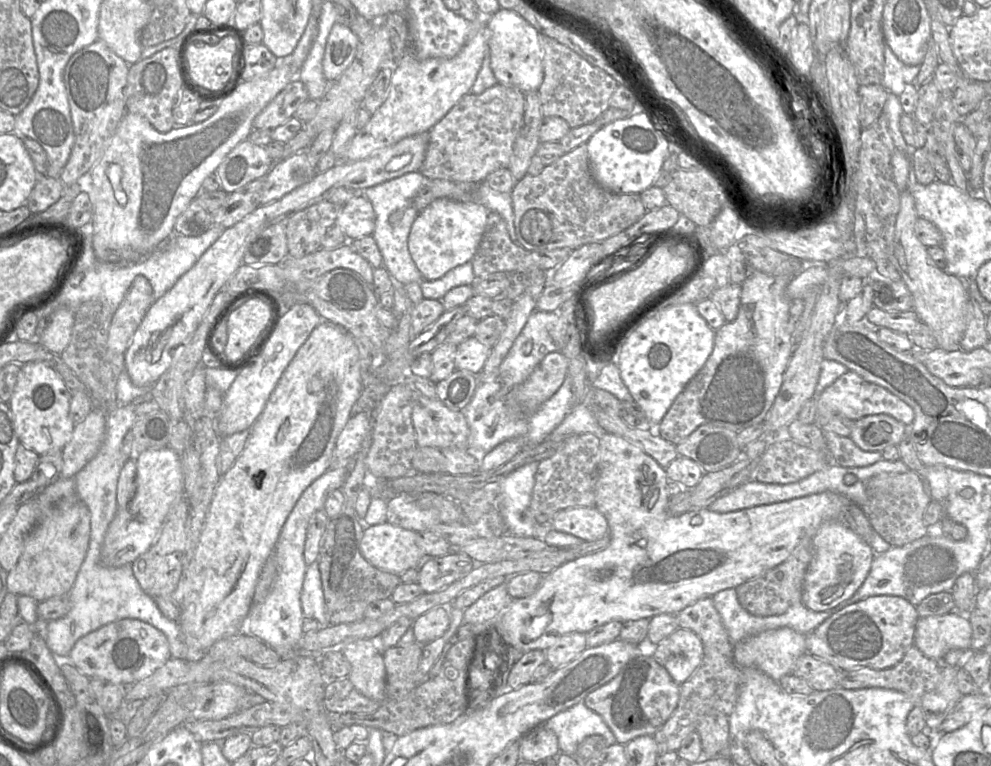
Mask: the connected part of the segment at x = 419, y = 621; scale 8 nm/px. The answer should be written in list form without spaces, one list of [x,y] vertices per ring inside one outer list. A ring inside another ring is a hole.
[[[446,606],[435,607],[413,621],[415,639],[421,645],[442,637],[450,625],[450,613]]]

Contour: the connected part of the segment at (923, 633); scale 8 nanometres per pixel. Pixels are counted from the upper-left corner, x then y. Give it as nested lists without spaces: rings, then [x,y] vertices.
[[[957,611],[939,616],[919,617],[914,643],[925,656],[941,661],[953,649],[971,649],[972,627],[965,614]]]

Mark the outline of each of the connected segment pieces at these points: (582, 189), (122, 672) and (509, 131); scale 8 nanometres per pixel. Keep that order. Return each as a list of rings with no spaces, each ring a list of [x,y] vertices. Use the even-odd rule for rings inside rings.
[[[587,143],[581,144],[572,151],[565,153],[554,163],[545,166],[540,174],[536,176],[526,174],[522,179],[516,182],[510,195],[512,198],[512,205],[514,211],[514,227],[516,234],[516,243],[529,252],[546,251],[561,248],[569,248],[573,251],[585,244],[595,242],[601,243],[605,239],[614,236],[632,226],[639,219],[641,219],[647,212],[646,207],[643,204],[639,194],[615,194],[608,190],[605,190],[594,180],[590,171]]]
[[[121,619],[78,639],[68,661],[90,679],[131,685],[151,675],[170,658],[168,640],[160,630],[138,619]]]
[[[499,83],[481,94],[466,94],[428,132],[420,173],[428,179],[481,183],[494,171],[508,168],[524,107],[525,93]]]

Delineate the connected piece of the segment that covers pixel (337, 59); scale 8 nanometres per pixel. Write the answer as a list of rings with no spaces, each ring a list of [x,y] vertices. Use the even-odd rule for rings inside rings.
[[[338,20],[327,37],[322,61],[324,77],[336,80],[352,63],[359,39],[343,20]]]

